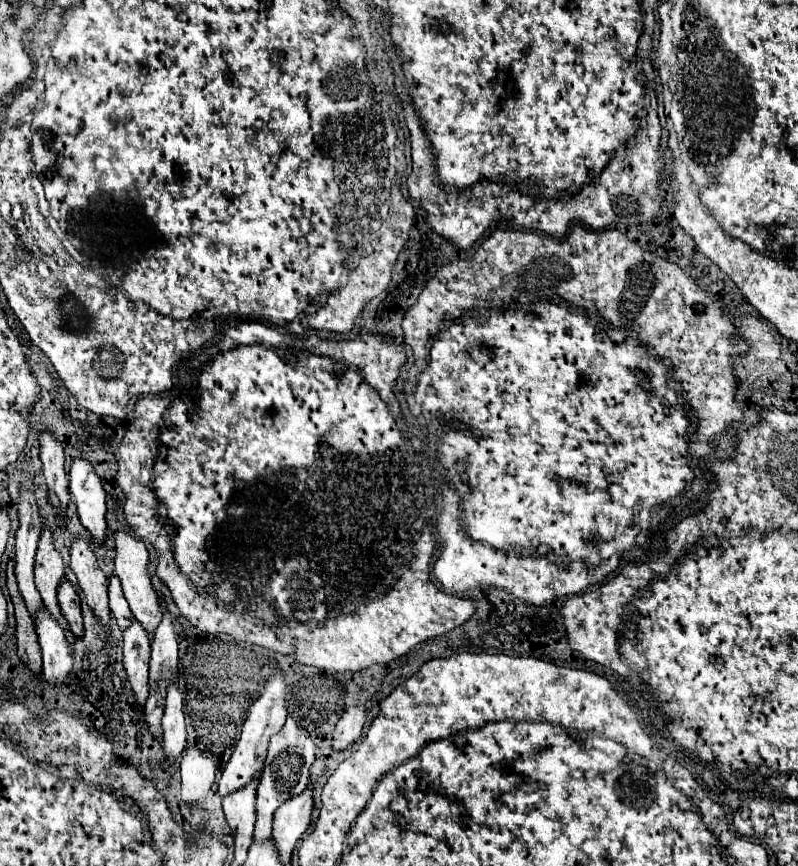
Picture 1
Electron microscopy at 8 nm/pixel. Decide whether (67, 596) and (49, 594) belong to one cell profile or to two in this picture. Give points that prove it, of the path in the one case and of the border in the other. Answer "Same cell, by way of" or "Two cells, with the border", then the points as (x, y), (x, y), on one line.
Two cells, with the border (64, 578), (57, 589), (58, 604), (63, 617), (69, 624), (69, 629), (76, 638)

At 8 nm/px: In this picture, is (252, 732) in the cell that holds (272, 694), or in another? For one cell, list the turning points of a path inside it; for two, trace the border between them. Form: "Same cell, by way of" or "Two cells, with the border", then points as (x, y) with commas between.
Same cell, by way of (262, 707)

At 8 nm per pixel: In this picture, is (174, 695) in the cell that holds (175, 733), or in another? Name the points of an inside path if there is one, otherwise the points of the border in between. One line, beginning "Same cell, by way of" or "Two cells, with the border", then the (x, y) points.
Same cell, by way of (177, 714)

